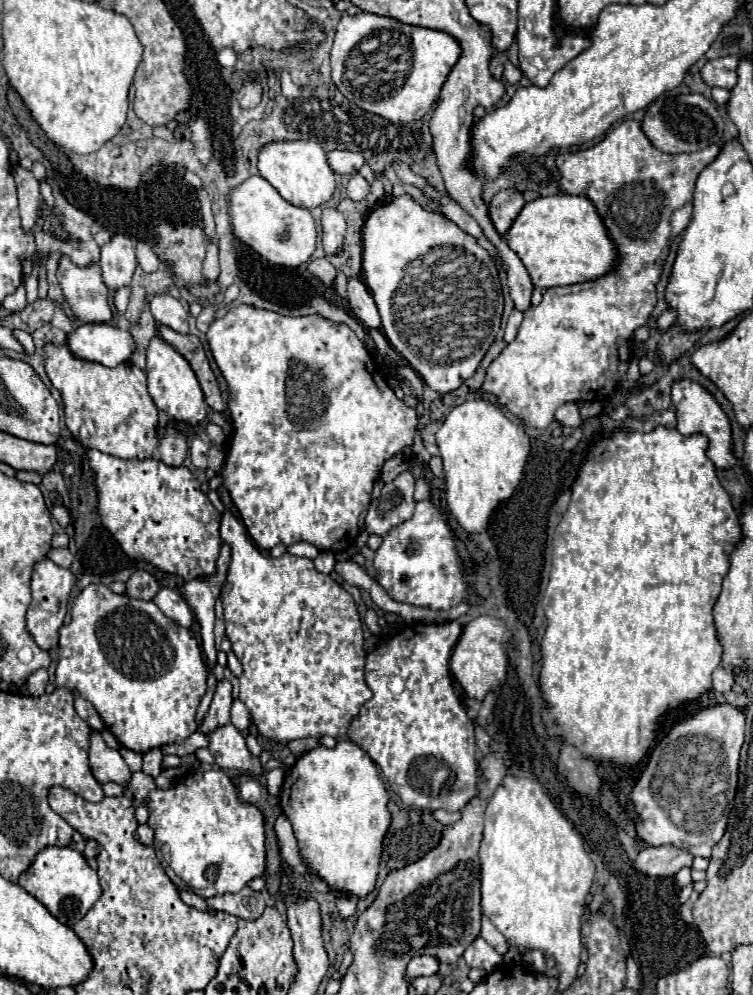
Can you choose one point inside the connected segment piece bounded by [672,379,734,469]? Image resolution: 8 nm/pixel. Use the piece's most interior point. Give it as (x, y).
(697, 411)

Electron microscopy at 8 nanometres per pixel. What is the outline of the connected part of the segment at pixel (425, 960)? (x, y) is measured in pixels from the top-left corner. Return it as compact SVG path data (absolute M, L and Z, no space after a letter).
M414 957L408 963L408 977L420 977L420 975L436 975L438 973L438 961L432 957Z

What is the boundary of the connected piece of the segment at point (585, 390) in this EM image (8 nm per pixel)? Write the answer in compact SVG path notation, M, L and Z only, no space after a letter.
M624 121L620 123L618 127L614 127L612 131L608 131L608 135L594 147L590 149L584 149L584 151L578 151L578 153L568 153L568 155L558 155L556 157L556 165L562 173L562 181L560 181L560 187L562 191L570 193L570 195L584 195L588 199L594 201L604 225L608 227L608 233L612 235L616 247L618 247L618 253L620 253L620 259L614 267L614 271L610 271L608 275L600 277L600 279L594 279L594 281L588 281L588 283L582 283L582 285L566 285L566 287L552 287L552 289L546 289L546 293L542 295L542 303L538 307L530 307L526 313L524 313L524 321L518 329L518 335L512 343L508 343L508 347L490 363L488 371L486 371L486 377L484 377L484 383L480 387L482 393L492 393L498 397L498 403L502 407L506 407L514 417L518 417L524 425L528 427L534 427L534 429L546 429L552 421L554 421L554 413L560 405L568 403L568 401L604 401L606 397L610 397L614 391L616 391L616 385L620 383L620 379L624 377L626 369L628 369L628 363L630 363L630 339L632 339L632 331L640 325L646 325L648 319L650 319L650 313L656 305L656 283L660 279L660 273L662 273L662 263L664 259L668 257L668 251L670 251L670 245L672 241L688 227L690 223L690 217L692 217L692 193L694 193L694 183L696 183L696 177L700 175L700 171L716 159L716 155L720 153L720 147L718 145L712 145L712 147L706 147L702 151L696 151L696 153L680 153L680 155L668 155L668 153L662 153L658 151L644 135L642 127L638 121Z

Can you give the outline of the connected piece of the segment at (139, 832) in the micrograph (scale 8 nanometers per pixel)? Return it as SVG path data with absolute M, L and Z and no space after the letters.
M138 825L138 829L136 829L134 837L136 837L142 845L152 845L152 841L154 841L152 827L148 827L148 825Z

